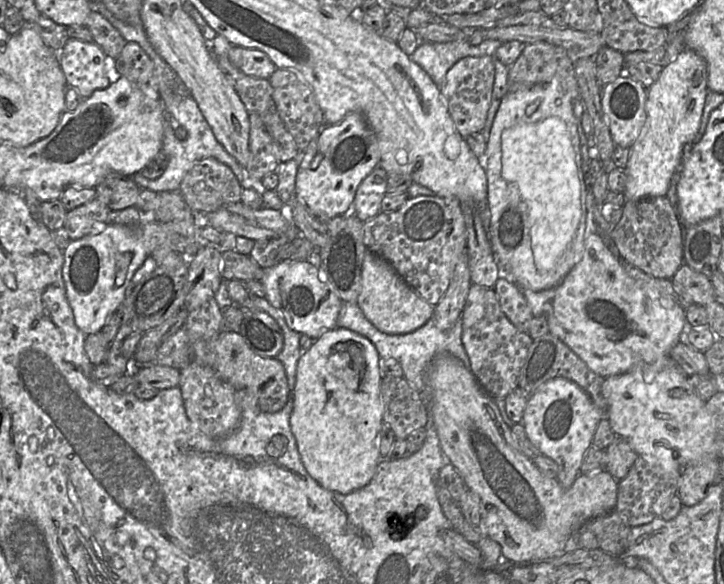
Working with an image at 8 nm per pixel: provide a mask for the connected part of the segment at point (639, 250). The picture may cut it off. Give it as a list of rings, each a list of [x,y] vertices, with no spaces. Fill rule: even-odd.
[[[666,196],[626,201],[611,237],[628,263],[653,277],[671,279],[683,263],[683,224]]]

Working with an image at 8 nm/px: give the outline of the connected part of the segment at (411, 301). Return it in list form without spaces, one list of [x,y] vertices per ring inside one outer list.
[[[369,251],[362,264],[361,291],[357,304],[366,318],[378,330],[387,334],[413,332],[426,324],[434,313],[434,306],[413,290],[389,262]]]

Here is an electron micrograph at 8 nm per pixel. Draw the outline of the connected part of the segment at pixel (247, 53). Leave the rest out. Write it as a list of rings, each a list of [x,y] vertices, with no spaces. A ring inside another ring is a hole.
[[[233,45],[228,53],[232,64],[247,76],[268,79],[275,65],[262,51]]]

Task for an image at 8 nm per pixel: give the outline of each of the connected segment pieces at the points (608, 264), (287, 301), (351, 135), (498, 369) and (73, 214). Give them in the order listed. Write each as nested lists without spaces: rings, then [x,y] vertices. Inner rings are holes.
[[[597,233],[585,237],[580,261],[558,285],[541,291],[523,289],[523,294],[534,317],[545,316],[549,332],[571,348],[591,370],[603,377],[625,373],[638,364],[675,364],[670,358],[670,350],[680,341],[680,335],[687,324],[687,307],[661,296],[654,288],[629,276]]]
[[[304,260],[282,261],[264,269],[261,283],[265,288],[265,299],[283,313],[287,325],[292,330],[317,340],[338,327],[337,319],[343,301],[327,283],[320,267]]]
[[[349,114],[340,123],[326,125],[308,145],[297,172],[293,198],[302,202],[321,221],[347,215],[352,210],[358,186],[379,164],[380,151],[376,137],[360,114]]]
[[[472,284],[460,319],[463,325],[462,344],[472,373],[487,395],[505,398],[518,388],[520,372],[533,338],[507,318],[494,287]]]
[[[97,197],[67,212],[64,228],[70,239],[77,240],[101,232],[109,225],[111,209]]]

